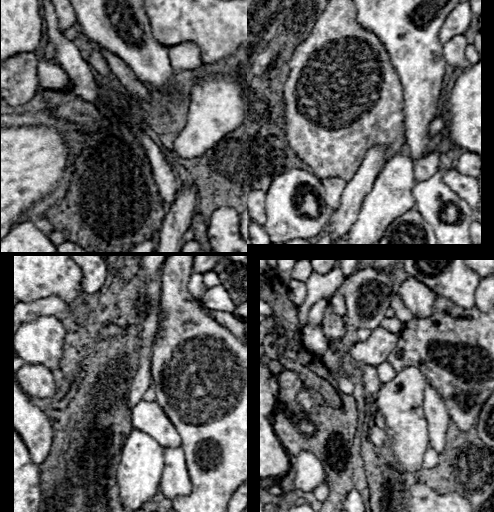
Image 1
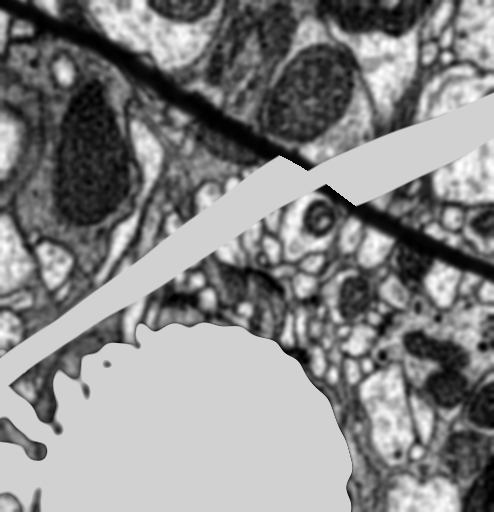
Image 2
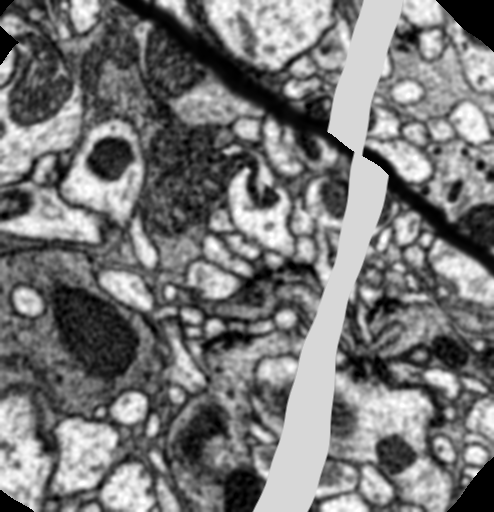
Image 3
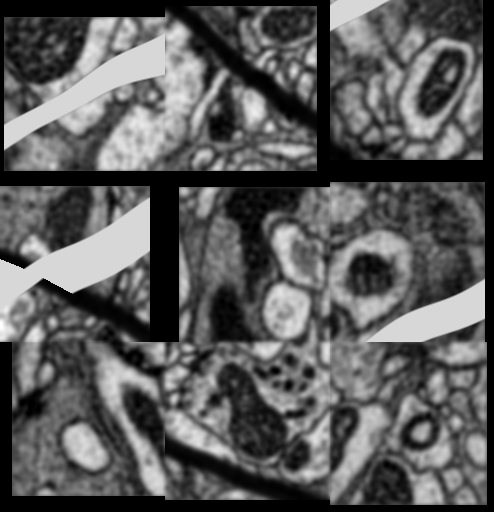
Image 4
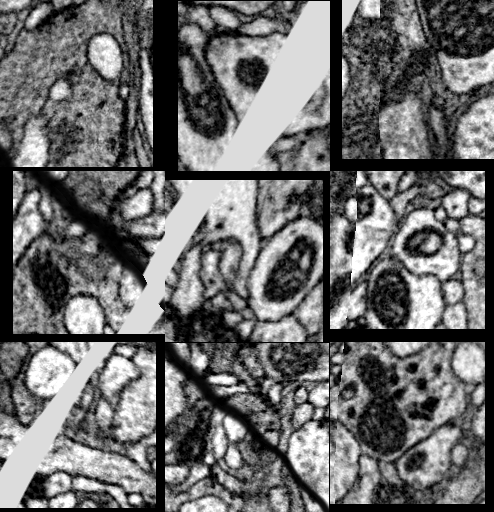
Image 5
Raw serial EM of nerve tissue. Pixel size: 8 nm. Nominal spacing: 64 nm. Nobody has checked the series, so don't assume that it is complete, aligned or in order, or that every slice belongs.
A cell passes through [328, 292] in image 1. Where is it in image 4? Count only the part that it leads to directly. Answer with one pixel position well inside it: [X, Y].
[414, 152]

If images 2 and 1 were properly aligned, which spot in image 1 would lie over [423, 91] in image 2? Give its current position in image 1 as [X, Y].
[451, 85]

